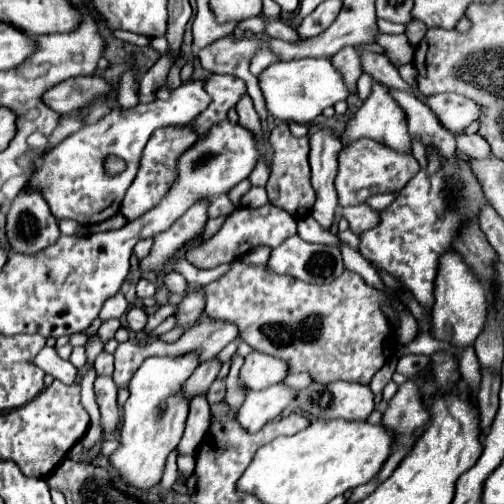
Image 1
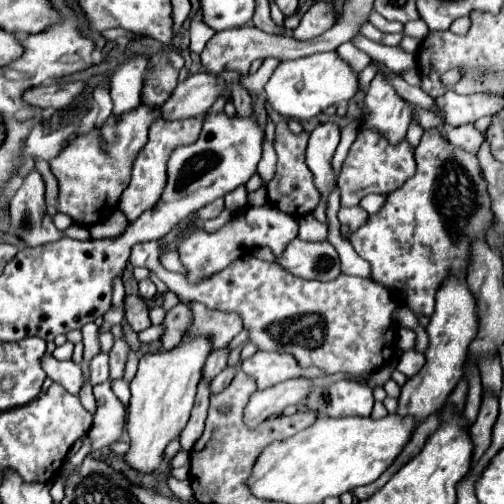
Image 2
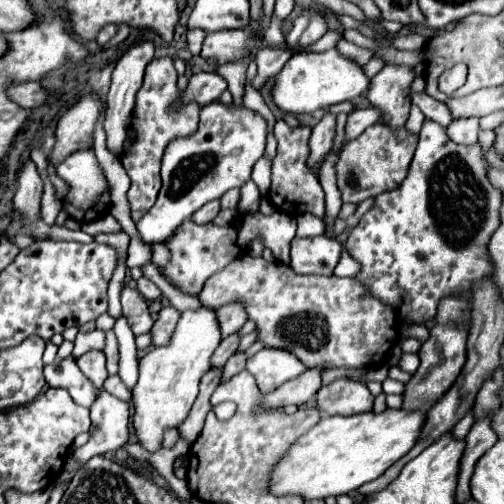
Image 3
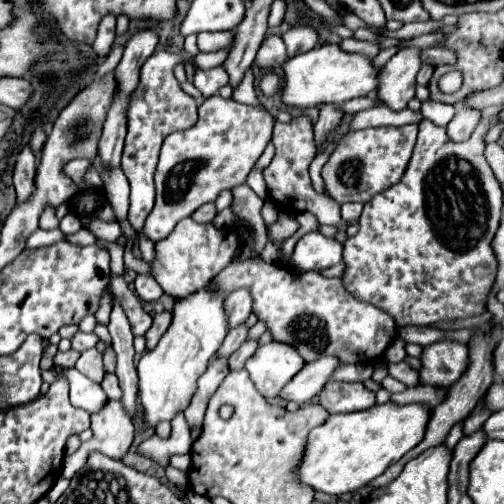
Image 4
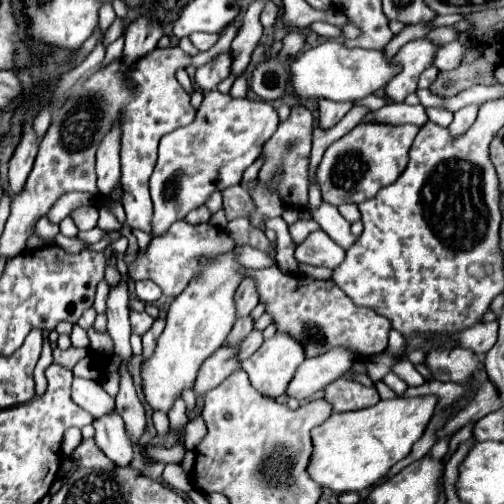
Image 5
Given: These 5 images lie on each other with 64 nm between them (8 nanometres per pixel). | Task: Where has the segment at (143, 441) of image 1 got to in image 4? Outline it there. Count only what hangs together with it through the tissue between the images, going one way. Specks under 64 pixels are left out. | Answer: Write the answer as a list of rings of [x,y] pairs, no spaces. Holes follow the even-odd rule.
[[[210,284],[178,298],[172,308],[172,324],[160,338],[152,352],[146,352],[138,362],[138,394],[144,406],[144,418],[154,428],[160,420],[172,420],[178,412],[186,410],[196,390],[198,376],[206,370],[208,360],[220,348],[228,334],[228,314],[224,308],[226,292],[214,290]]]

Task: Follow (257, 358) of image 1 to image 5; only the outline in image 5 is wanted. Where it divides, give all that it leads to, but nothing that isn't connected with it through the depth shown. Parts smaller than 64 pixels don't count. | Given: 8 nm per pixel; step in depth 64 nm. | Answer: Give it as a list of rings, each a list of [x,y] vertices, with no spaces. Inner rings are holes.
[[[276,332],[272,338],[264,340],[256,354],[244,360],[242,368],[260,394],[278,398],[286,394],[296,368],[304,360],[304,346],[286,332]]]

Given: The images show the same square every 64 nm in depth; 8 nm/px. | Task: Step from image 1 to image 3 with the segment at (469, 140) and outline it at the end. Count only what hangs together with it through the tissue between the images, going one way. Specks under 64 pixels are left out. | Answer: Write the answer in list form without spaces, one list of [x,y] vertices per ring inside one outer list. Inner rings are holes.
[[[478,116],[472,118],[464,118],[464,120],[452,120],[452,124],[448,124],[448,138],[454,140],[456,144],[474,144],[478,140]]]

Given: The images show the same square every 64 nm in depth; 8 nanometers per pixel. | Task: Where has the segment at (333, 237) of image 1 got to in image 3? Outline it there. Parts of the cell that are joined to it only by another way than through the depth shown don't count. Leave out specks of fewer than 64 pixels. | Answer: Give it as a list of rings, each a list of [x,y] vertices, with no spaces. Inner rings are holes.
[[[300,214],[300,216],[296,216],[296,220],[298,220],[298,232],[296,232],[296,238],[310,238],[310,236],[324,234],[326,224],[324,224],[318,216],[312,216],[312,214]]]

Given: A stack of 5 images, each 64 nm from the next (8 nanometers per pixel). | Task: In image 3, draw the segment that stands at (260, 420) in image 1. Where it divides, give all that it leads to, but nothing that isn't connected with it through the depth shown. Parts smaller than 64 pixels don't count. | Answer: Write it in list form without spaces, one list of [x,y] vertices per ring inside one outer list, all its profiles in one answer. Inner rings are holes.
[[[308,368],[298,378],[292,378],[278,386],[274,392],[262,396],[262,404],[266,408],[282,408],[288,404],[308,404],[314,400],[316,392],[322,386],[322,374],[326,368]]]

